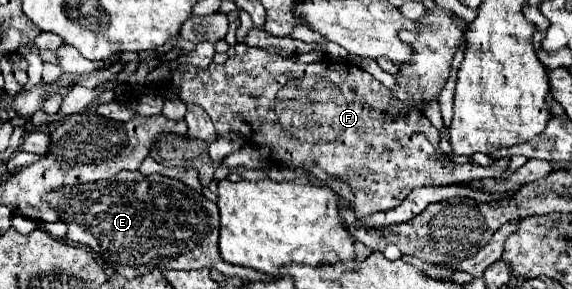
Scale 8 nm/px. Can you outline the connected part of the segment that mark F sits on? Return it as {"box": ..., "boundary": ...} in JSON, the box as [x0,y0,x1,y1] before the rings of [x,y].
{"box":[172,47,510,219],"boundary":[[[250,47],[244,57],[236,55],[224,65],[210,63],[206,69],[180,65],[172,73],[172,81],[176,81],[180,87],[180,99],[184,103],[200,105],[212,117],[218,135],[238,131],[250,137],[254,133],[254,139],[272,143],[270,157],[282,161],[284,167],[304,167],[310,177],[318,181],[346,181],[354,191],[354,213],[358,219],[398,207],[416,187],[458,185],[486,177],[498,179],[510,165],[510,159],[506,157],[494,161],[488,167],[480,167],[476,163],[458,165],[458,169],[456,165],[442,165],[440,133],[430,125],[430,121],[420,111],[410,111],[410,115],[402,115],[402,119],[394,123],[378,123],[378,115],[386,115],[386,111],[394,107],[394,99],[390,99],[390,91],[380,81],[350,63],[332,63],[326,59],[304,65],[296,63],[292,57],[282,57],[278,53]]]}

